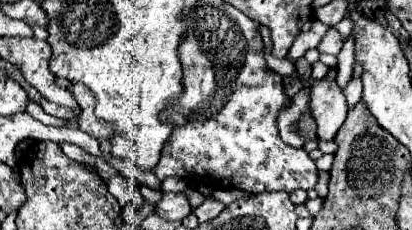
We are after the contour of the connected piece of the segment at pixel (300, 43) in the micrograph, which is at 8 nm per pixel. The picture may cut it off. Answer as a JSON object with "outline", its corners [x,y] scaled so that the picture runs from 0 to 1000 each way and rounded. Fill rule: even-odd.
{"outline":[[[760,91],[760,109],[755,109],[750,135],[731,135],[731,143],[716,161],[716,178],[711,178],[711,196],[706,196],[701,230],[697,230],[697,257],[701,257],[706,274],[716,274],[721,257],[731,257],[745,213],[769,204],[769,187],[779,178],[779,161],[789,152],[794,126],[799,126],[799,117],[784,109],[779,91]]]}

